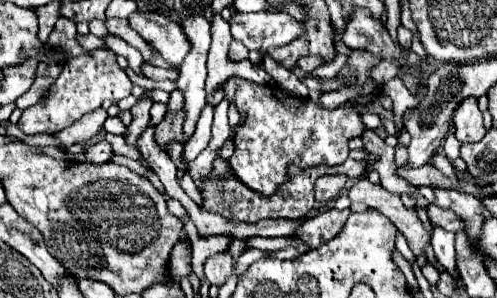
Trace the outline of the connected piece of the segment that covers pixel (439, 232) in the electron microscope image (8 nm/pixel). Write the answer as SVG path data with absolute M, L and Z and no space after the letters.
M434 225L434 231L432 231L432 247L434 247L434 253L440 261L440 265L444 265L446 269L456 269L456 251L454 251L454 241L456 241L456 235L442 229L440 225Z

